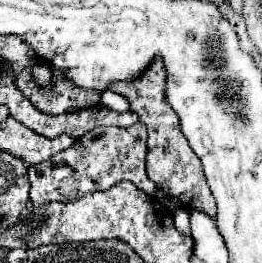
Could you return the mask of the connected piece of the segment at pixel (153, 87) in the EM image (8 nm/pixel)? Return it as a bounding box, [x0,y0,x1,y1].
[110,60,216,216]

